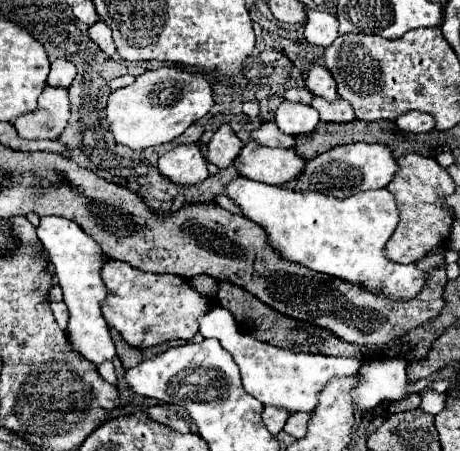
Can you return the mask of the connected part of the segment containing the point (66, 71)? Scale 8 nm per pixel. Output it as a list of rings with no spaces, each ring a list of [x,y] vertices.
[[[56,59],[52,61],[52,69],[48,75],[48,85],[50,87],[68,87],[76,77],[76,67],[74,63],[66,59]]]

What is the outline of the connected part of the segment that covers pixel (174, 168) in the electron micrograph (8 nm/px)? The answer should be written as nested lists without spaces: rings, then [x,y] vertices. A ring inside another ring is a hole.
[[[178,145],[158,161],[158,171],[164,179],[176,185],[196,185],[208,177],[206,159],[198,145]]]

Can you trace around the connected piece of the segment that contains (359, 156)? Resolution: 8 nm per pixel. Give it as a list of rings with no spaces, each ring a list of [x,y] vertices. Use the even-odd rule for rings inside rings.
[[[350,143],[334,147],[316,159],[310,159],[306,163],[306,169],[302,171],[302,177],[294,181],[294,189],[298,191],[322,191],[330,193],[338,199],[346,199],[354,193],[366,191],[366,189],[382,189],[386,187],[398,171],[398,163],[392,155],[392,149],[380,143]]]

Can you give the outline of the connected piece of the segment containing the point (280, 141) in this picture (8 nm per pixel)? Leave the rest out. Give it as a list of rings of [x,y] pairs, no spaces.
[[[264,123],[260,129],[252,131],[252,137],[260,143],[260,145],[266,145],[266,147],[284,147],[284,149],[290,149],[294,147],[294,137],[292,135],[286,135],[282,133],[276,123]]]

